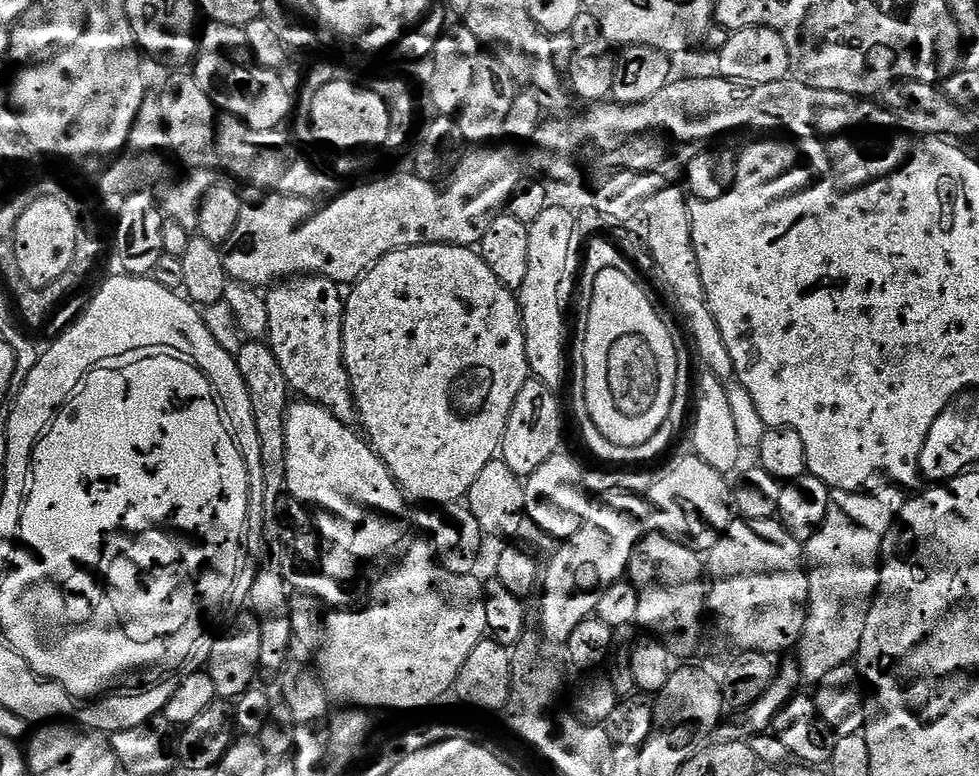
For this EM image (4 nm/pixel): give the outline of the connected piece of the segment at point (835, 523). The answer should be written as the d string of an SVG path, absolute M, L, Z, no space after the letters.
M883 488L881 492L833 491L829 495L822 526L806 541L806 564L811 569L808 617L798 645L800 674L805 681L826 678L830 670L849 663L859 653L868 611L880 587L884 542L904 509L905 499L905 493L898 488Z

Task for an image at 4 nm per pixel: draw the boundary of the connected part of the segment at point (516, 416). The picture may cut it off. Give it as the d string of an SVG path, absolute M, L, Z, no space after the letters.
M529 378L522 386L522 390L518 390L518 398L514 398L514 406L506 422L499 455L518 477L532 476L534 470L542 466L542 462L546 462L561 451L560 439L564 436L564 416L560 413L560 400L556 395L557 393L547 388L541 380Z

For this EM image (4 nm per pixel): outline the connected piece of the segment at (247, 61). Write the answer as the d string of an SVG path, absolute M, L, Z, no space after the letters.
M215 22L207 26L209 28L204 33L199 33L198 51L194 59L194 75L202 90L206 90L220 111L238 117L254 130L279 129L283 125L280 123L284 119L287 121L294 112L294 96L288 93L287 86L280 81L281 73L263 68L255 60L248 49L248 39L243 28Z

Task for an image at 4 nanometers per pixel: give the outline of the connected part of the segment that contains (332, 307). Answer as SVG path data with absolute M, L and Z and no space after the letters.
M307 275L277 283L269 292L272 293L266 296L266 343L274 358L278 358L278 366L282 366L289 389L300 395L297 397L322 406L346 427L355 429L358 424L356 399L344 365L345 297L341 285L324 276Z

